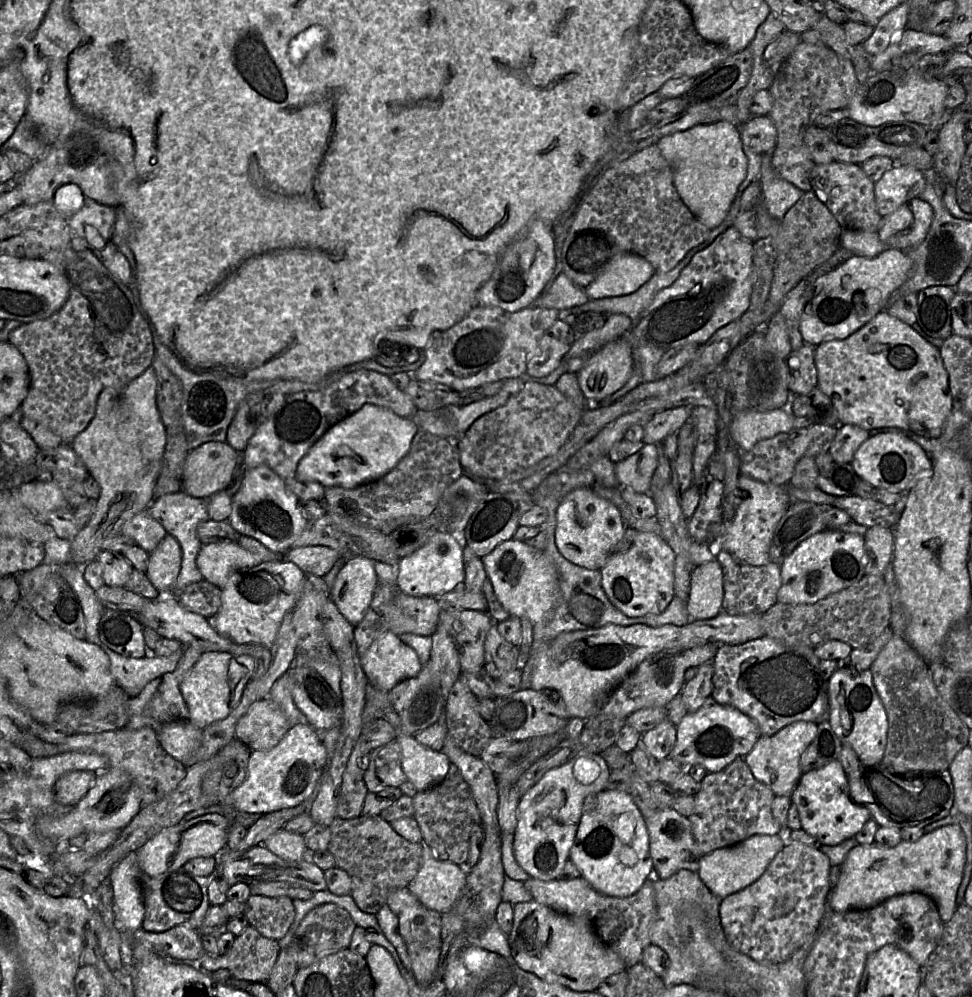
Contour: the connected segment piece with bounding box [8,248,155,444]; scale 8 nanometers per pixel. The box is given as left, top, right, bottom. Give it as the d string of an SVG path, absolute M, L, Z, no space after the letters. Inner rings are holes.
M70 248L61 252L47 252L42 256L42 259L54 264L67 277L69 282L67 300L64 305L52 316L43 320L23 323L21 326L12 330L9 333L8 342L11 343L23 355L29 367L29 391L26 398L20 405L20 409L23 414L22 418L30 418L45 424L54 434L58 435L62 439L63 444L70 444L93 419L98 396L104 388L123 388L151 366L155 357L154 330L148 317L145 315L140 306L138 291L134 284L125 285L118 277L110 272L100 260L98 249L74 250Z

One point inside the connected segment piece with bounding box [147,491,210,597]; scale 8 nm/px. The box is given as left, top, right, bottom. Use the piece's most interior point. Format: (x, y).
(179, 513)

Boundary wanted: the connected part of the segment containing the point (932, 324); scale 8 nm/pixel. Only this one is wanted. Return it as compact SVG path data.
M932 286L918 292L916 323L928 336L946 340L952 333L951 302L956 287Z

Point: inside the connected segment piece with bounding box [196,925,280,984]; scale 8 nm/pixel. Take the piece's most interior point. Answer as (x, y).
(251, 958)

